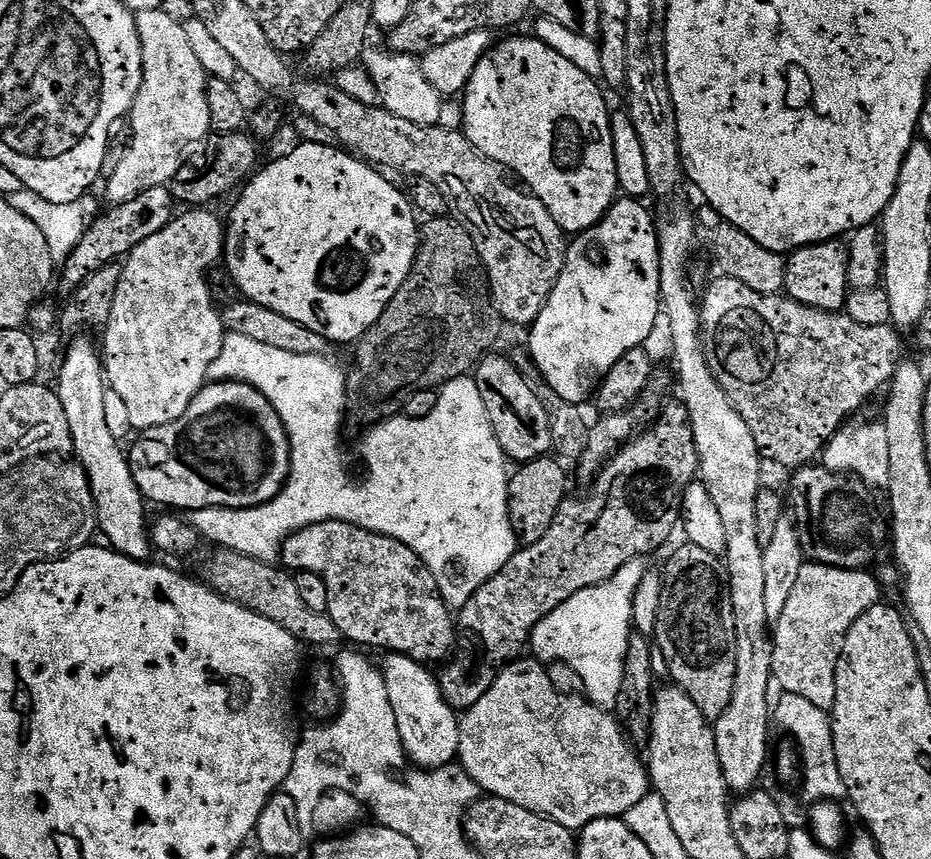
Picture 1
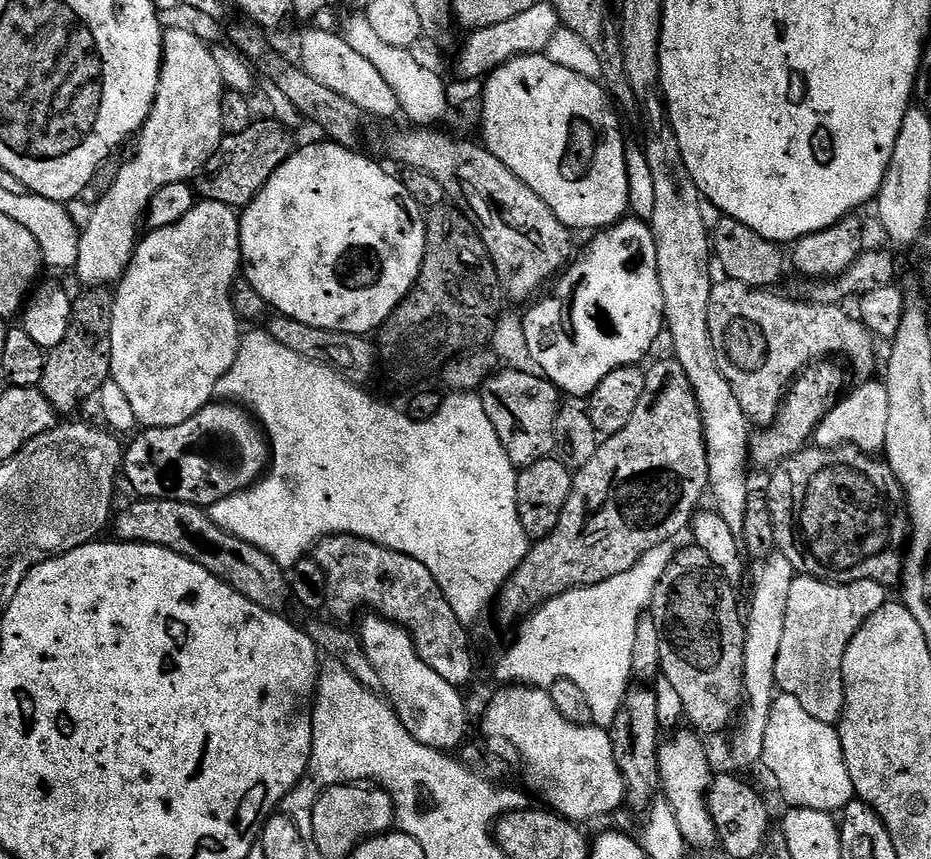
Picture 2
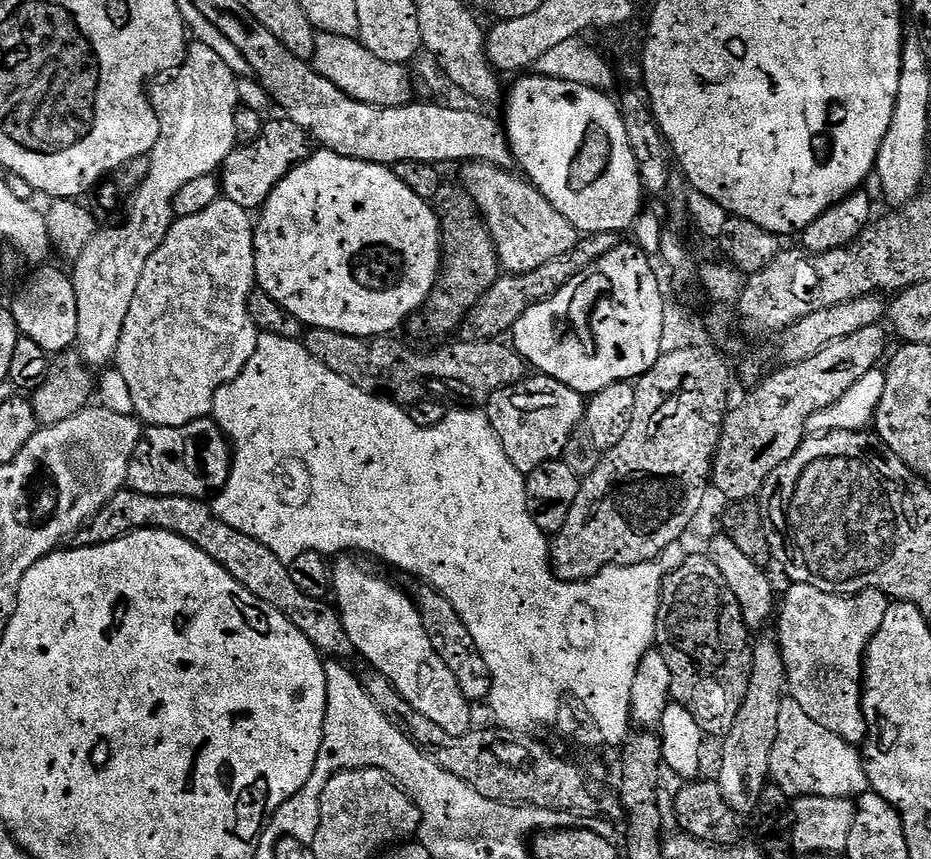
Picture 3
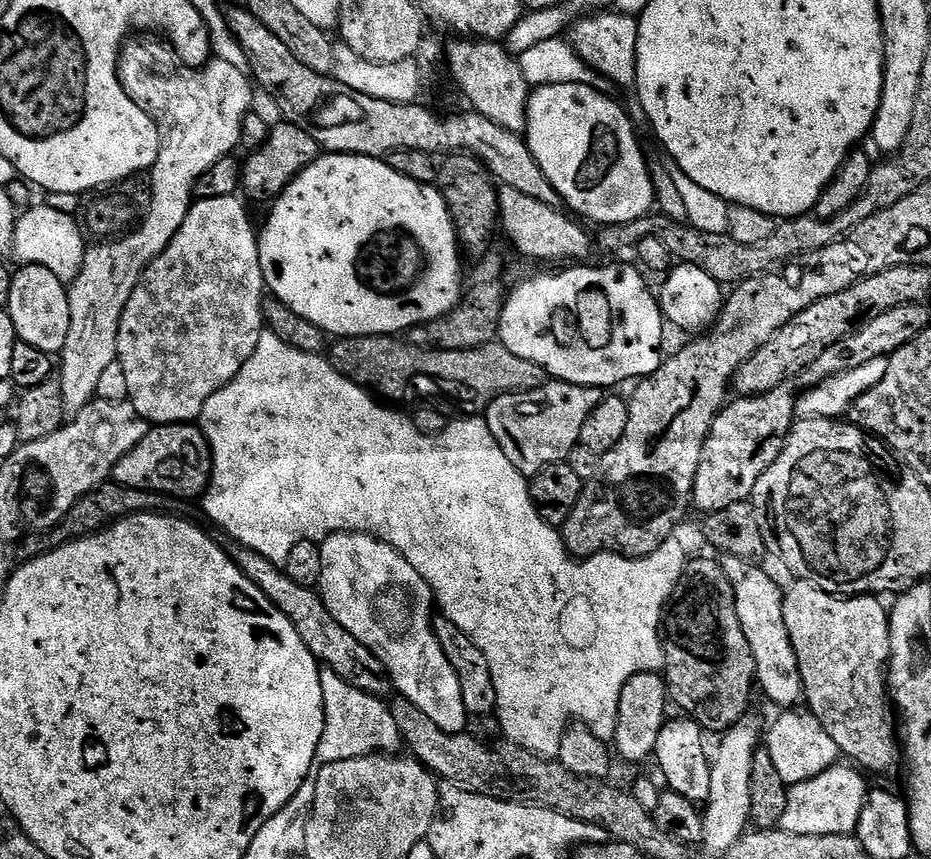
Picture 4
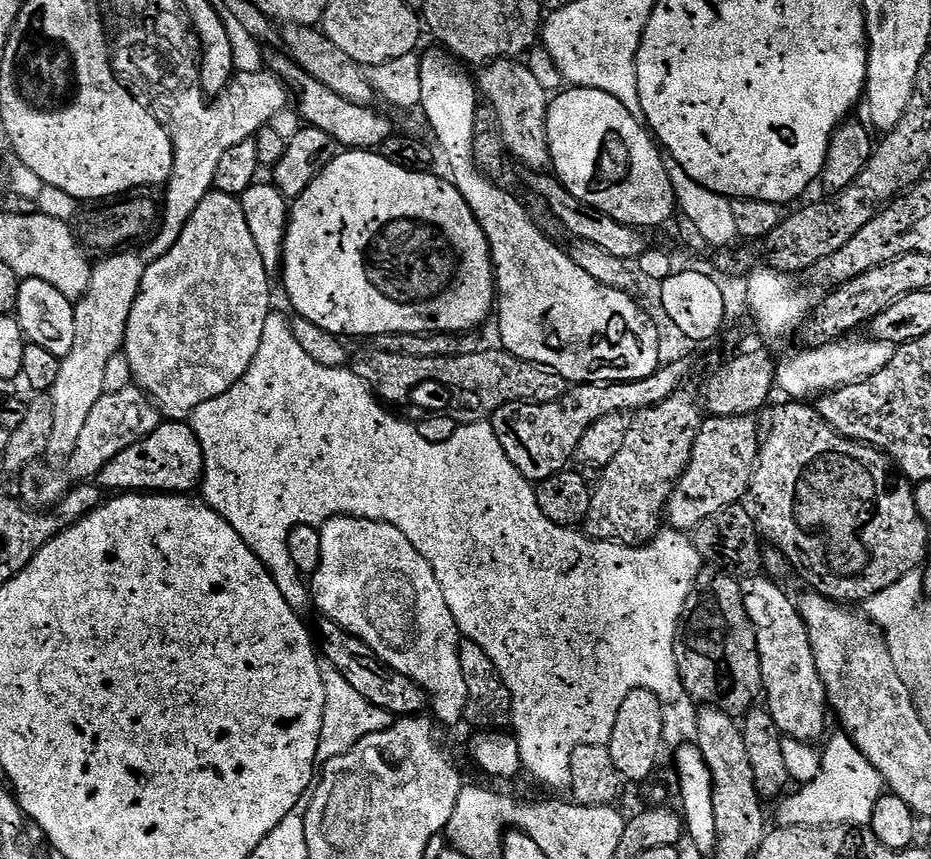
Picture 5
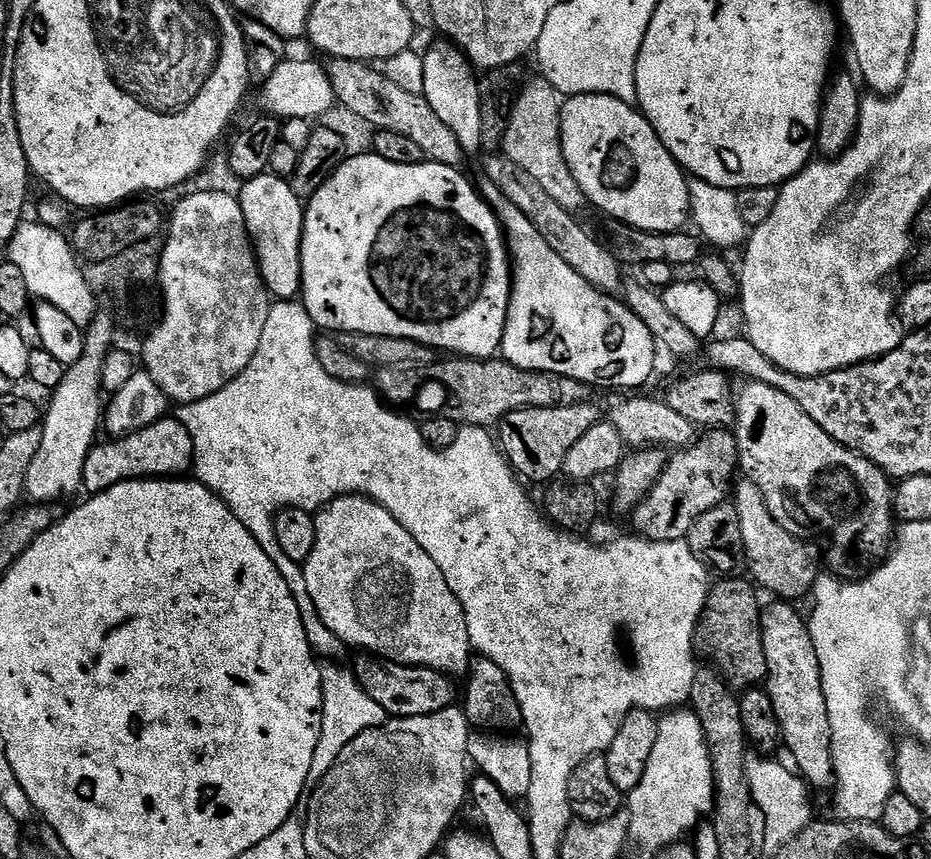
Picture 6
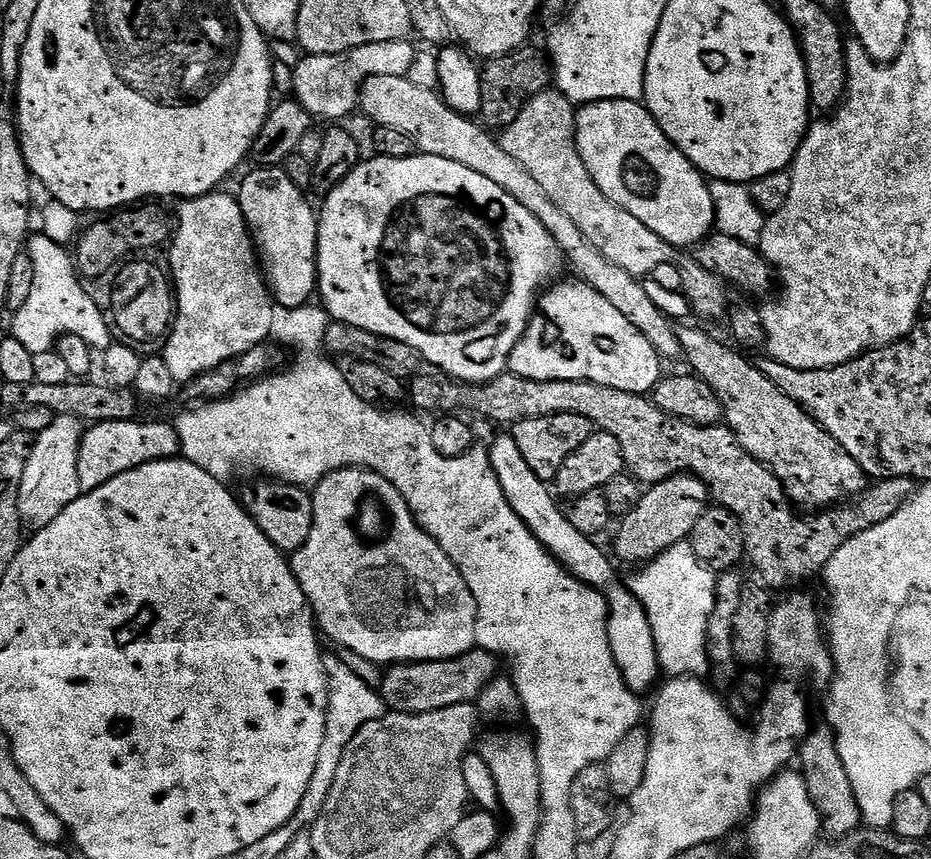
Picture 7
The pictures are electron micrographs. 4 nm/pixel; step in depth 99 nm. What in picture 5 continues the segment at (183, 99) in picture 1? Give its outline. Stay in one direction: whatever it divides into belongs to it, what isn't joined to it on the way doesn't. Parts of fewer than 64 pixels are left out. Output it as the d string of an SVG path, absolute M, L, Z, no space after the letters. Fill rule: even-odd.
M236 72L220 95L206 106L212 110L206 114L204 122L194 122L194 126L176 126L186 128L178 132L172 140L172 173L168 176L162 196L162 219L154 235L147 241L149 257L155 258L166 254L182 234L186 222L198 210L198 206L213 191L214 170L218 170L218 161L230 146L238 142L251 140L260 128L270 124L279 111L287 109L290 104L290 92L283 80L271 72L246 74ZM120 250L115 254L105 255L101 259L104 261L100 265L97 263L92 269L87 292L75 301L74 346L70 346L70 354L62 357L58 382L54 382L50 393L54 406L54 434L50 434L48 456L53 461L63 461L71 456L74 446L78 446L82 426L86 426L86 418L90 418L94 402L98 402L98 398L105 394L102 381L106 362L121 355L126 322L149 266L147 259L143 260L138 253L132 251L136 250Z

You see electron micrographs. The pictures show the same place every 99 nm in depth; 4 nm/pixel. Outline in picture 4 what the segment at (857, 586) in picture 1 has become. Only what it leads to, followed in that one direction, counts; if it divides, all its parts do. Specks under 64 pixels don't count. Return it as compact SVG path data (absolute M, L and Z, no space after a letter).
M796 580L792 585L787 585L784 594L786 630L790 634L790 642L794 642L794 654L802 674L803 703L813 720L817 720L837 743L841 753L845 757L848 755L847 759L853 765L869 773L890 771L896 764L896 752L898 756L898 732L890 711L886 679L890 658L889 609L885 605L883 608L876 600L879 599L872 594L847 598L831 596L826 590L818 590L818 586L805 580Z

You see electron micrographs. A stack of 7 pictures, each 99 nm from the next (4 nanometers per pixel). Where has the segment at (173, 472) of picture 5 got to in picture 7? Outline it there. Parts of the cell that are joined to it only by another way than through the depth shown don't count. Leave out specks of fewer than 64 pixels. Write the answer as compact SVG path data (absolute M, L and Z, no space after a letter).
M139 419L123 420L122 422L102 422L93 424L85 431L84 438L80 442L78 454L78 482L81 493L98 490L106 482L118 478L118 474L126 474L143 464L158 462L159 460L175 460L181 455L180 439L175 427L168 424L140 424Z

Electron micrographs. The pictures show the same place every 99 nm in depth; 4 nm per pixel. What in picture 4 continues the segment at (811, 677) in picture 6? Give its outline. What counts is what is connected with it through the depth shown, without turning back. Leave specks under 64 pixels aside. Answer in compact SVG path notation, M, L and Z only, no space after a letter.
M724 556L722 567L730 586L734 590L734 606L738 610L738 622L742 622L742 634L746 634L746 642L750 642L750 650L756 663L756 684L777 704L777 709L795 709L803 701L804 687L802 674L798 670L798 658L794 654L794 642L790 642L790 634L786 630L784 617L785 589L776 585L776 580L759 563L733 556Z

